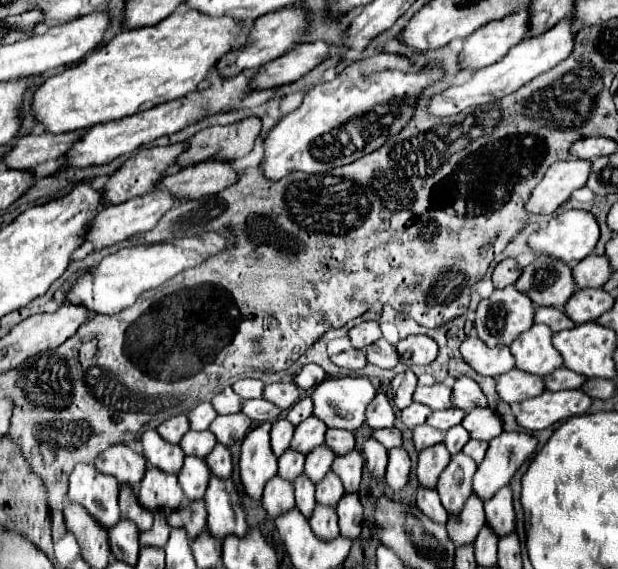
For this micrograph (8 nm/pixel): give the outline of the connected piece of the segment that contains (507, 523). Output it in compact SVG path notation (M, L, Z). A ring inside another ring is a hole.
M505 485L503 489L499 489L499 493L495 493L495 497L485 501L485 515L487 523L499 537L515 529L515 507L513 507L511 485Z

